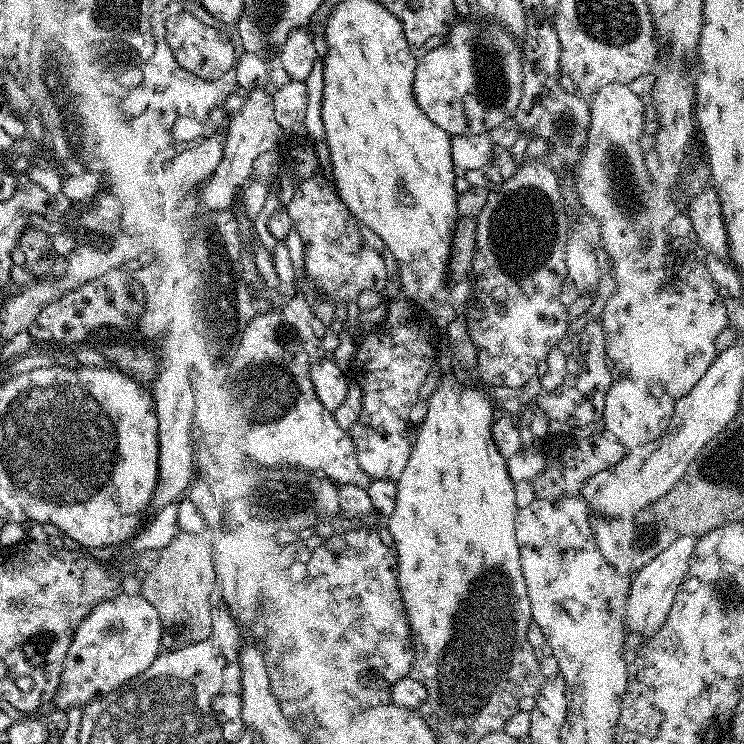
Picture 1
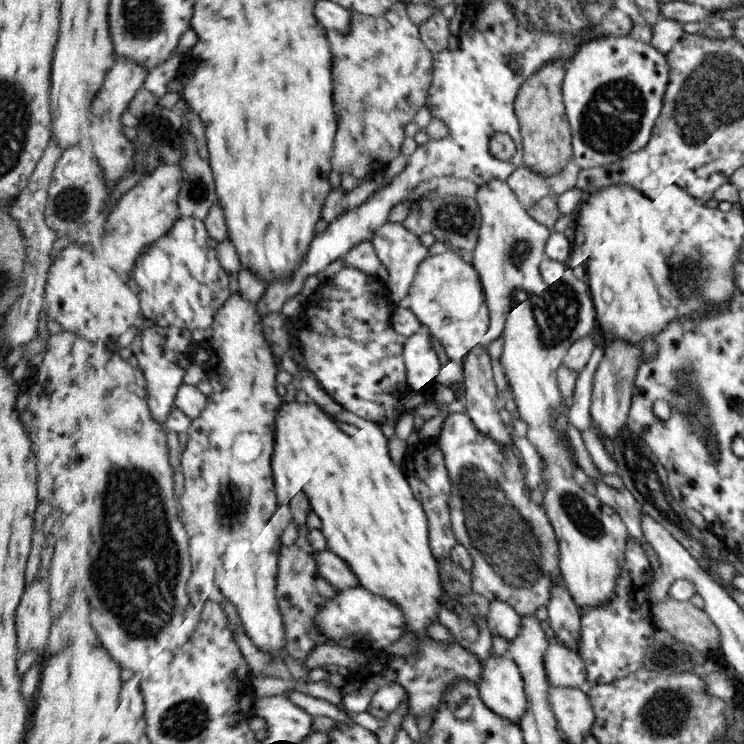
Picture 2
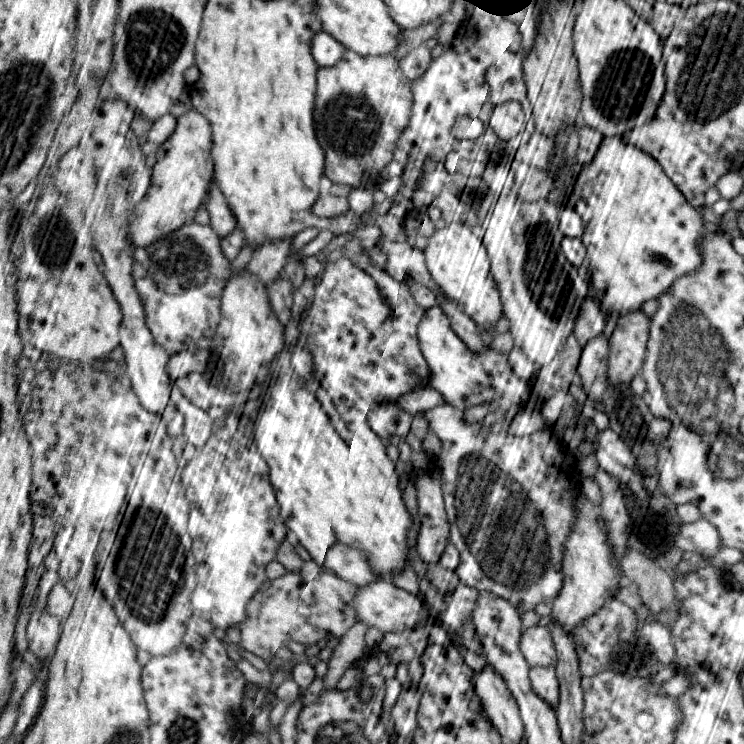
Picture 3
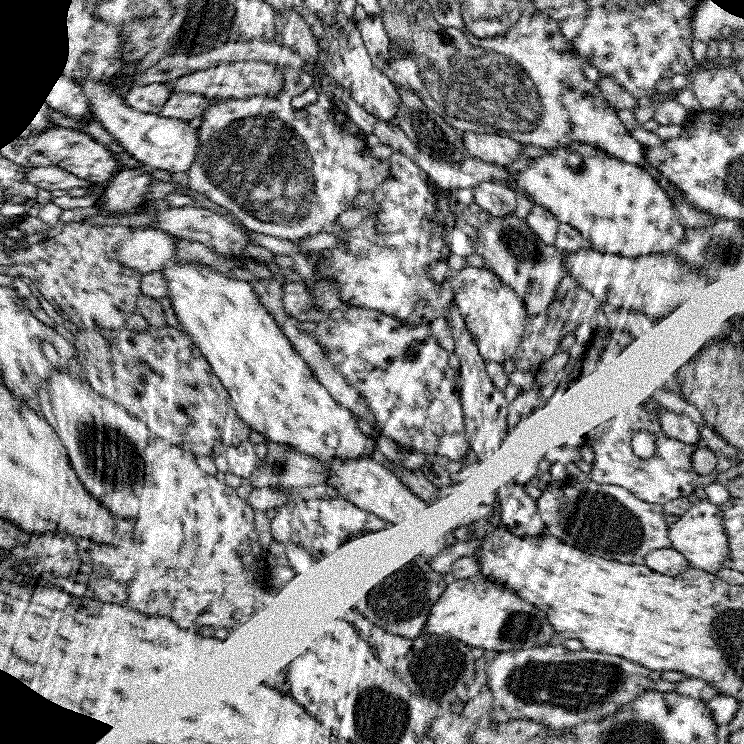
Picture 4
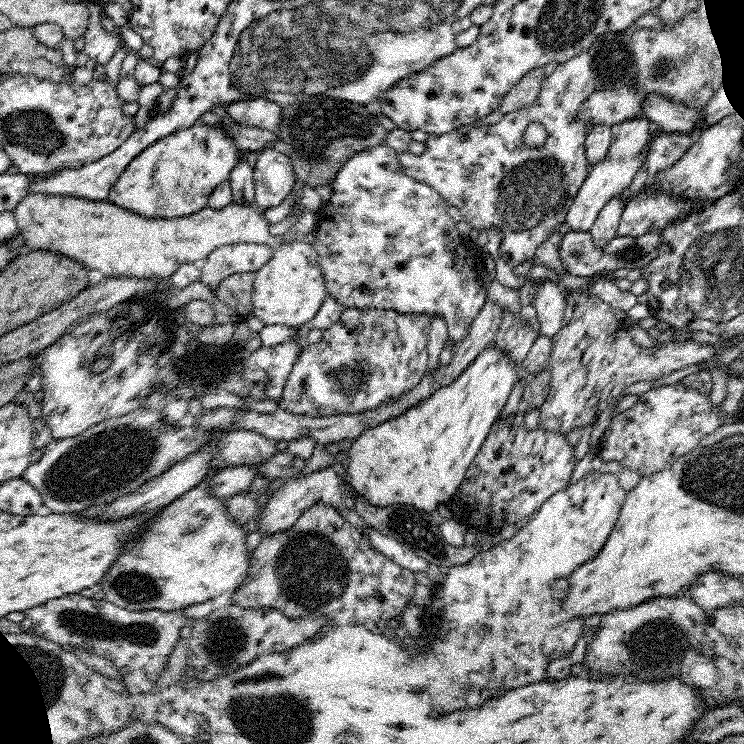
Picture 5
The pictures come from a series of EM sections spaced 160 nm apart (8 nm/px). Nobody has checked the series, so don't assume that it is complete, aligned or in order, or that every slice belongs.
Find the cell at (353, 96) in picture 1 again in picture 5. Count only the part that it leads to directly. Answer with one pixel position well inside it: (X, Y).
(426, 454)

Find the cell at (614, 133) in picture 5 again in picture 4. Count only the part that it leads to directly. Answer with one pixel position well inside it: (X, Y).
(148, 96)

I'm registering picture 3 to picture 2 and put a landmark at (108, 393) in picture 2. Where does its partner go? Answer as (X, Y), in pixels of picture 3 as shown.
(97, 414)

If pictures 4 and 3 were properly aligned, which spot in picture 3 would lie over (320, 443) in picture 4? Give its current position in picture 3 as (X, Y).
(265, 371)

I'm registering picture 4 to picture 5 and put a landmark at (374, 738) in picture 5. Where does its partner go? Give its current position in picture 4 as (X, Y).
(322, 711)

